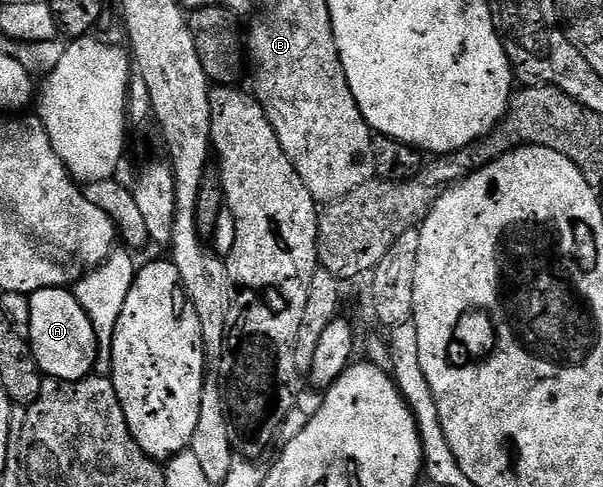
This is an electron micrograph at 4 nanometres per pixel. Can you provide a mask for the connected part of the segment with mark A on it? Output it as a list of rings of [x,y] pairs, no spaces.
[[[69,287],[36,290],[29,293],[28,303],[32,310],[32,326],[28,337],[30,349],[43,377],[76,382],[91,375],[98,357],[96,330],[73,291]]]

